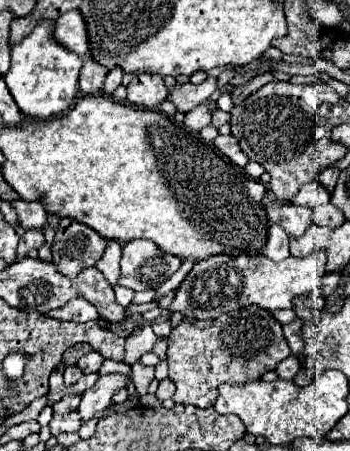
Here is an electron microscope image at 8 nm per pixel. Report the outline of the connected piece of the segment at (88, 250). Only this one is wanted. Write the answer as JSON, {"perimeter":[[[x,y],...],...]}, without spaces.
{"perimeter":[[[61,219],[55,243],[53,243],[53,263],[67,277],[75,277],[81,269],[93,267],[103,255],[105,239],[97,235],[87,225],[75,219]]]}

